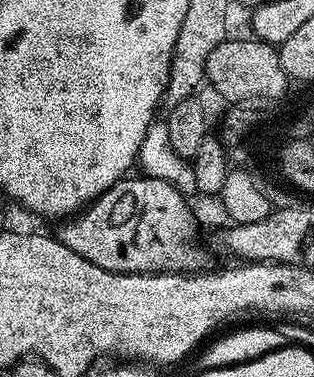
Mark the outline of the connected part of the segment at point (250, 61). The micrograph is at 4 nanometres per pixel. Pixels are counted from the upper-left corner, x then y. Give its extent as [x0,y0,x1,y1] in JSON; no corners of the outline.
[204,36,290,104]

